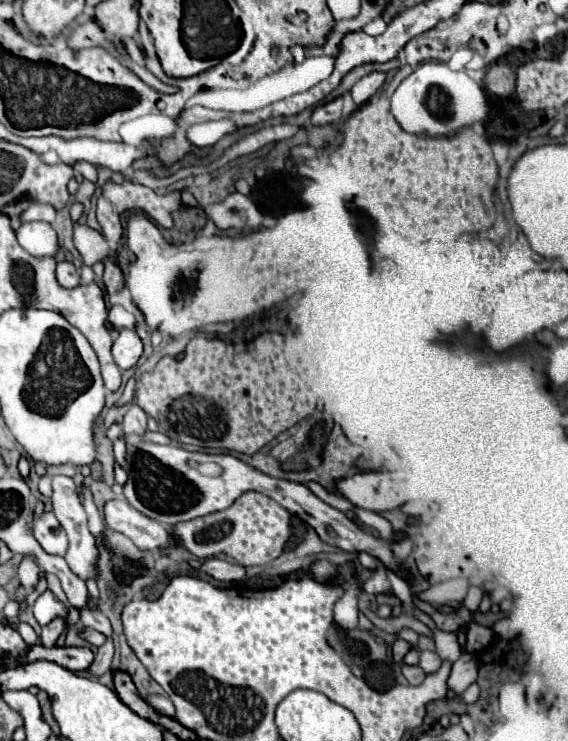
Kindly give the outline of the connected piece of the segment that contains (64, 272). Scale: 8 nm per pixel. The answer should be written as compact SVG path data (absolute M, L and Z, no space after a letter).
M58 262L58 266L56 266L56 280L64 288L74 288L74 286L80 284L78 270L70 262Z

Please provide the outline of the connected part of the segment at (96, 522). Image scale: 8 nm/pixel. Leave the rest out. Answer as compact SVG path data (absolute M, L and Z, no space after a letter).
M82 488L84 492L84 510L88 514L88 530L92 532L92 536L100 536L102 534L102 520L100 520L100 514L98 514L98 508L94 506L92 502L92 494L88 488Z

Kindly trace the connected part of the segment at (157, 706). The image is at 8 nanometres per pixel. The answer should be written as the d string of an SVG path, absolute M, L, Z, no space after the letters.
M148 696L148 704L162 716L168 716L168 718L174 718L174 704L170 702L170 698L166 696Z

